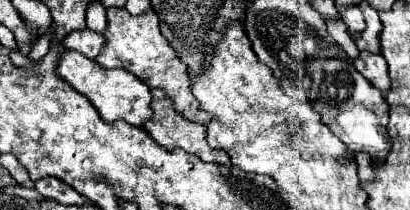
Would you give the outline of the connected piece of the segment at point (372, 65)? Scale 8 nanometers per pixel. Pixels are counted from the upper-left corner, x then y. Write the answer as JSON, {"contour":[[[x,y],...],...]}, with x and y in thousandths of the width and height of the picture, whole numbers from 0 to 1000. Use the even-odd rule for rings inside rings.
{"contour":[[[880,248],[876,276],[861,295],[866,333],[880,343],[905,400],[915,400],[934,448],[949,438],[954,419],[954,381],[944,352],[944,295],[929,257],[910,257],[910,248]]]}

